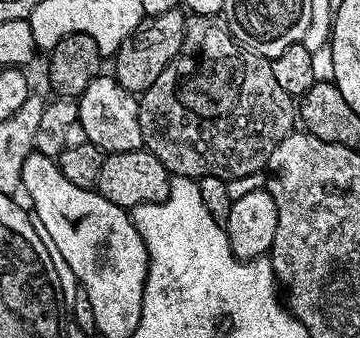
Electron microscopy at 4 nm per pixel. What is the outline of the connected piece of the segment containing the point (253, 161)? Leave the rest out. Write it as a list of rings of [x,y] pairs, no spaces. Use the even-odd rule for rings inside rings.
[[[195,16],[187,23],[187,34],[183,38],[183,47],[179,49],[179,55],[167,65],[165,72],[161,72],[161,76],[157,76],[157,80],[153,80],[150,88],[139,98],[139,119],[141,120],[141,136],[144,147],[153,156],[157,156],[157,160],[161,160],[161,164],[165,164],[168,174],[177,178],[194,178],[196,180],[205,176],[217,176],[230,180],[237,176],[258,174],[266,167],[269,156],[273,156],[273,148],[277,148],[277,144],[281,144],[281,140],[285,140],[285,136],[292,133],[294,126],[291,125],[296,125],[297,122],[297,106],[293,101],[293,95],[285,92],[277,84],[268,59],[262,58],[260,54],[254,54],[245,46],[240,46],[222,21],[211,16]]]

